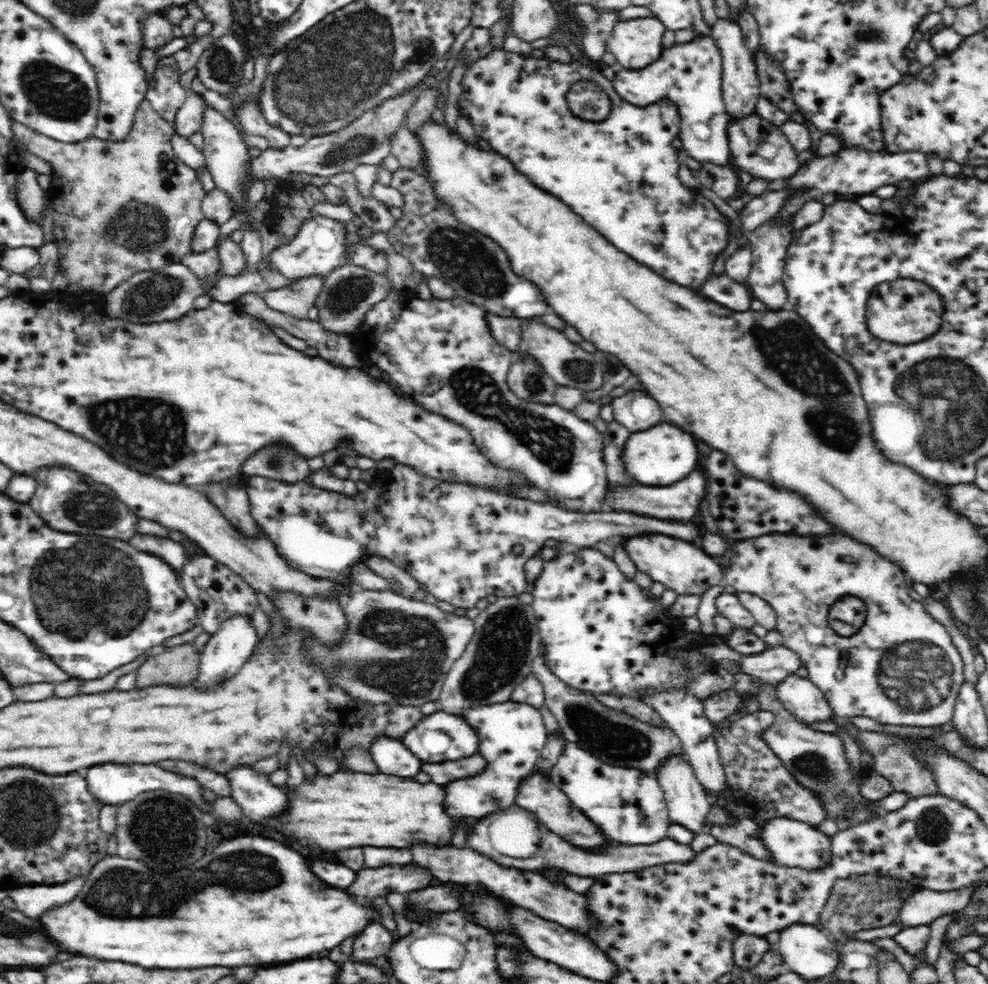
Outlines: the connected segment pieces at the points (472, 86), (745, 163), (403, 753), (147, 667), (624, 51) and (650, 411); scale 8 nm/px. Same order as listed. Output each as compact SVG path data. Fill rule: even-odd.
M503 47L492 48L486 56L474 60L463 74L458 116L464 116L464 120L472 124L481 144L490 144L496 154L510 160L532 184L560 198L618 250L660 272L664 278L698 292L712 274L717 257L728 245L730 225L729 219L712 201L692 192L678 177L680 164L675 144L680 126L678 105L670 99L658 99L641 106L624 103L597 64L592 60L591 63L578 60L576 56L570 62L558 62L522 56ZM582 79L602 83L606 94L611 96L613 106L606 120L586 122L570 112L566 93L572 84Z
M756 114L744 120L729 120L728 140L731 163L738 165L742 172L751 173L755 178L764 178L768 182L778 178L790 178L800 168L798 152L792 147L782 129Z
M376 736L370 741L370 756L380 773L412 780L421 772L421 760L416 759L400 740Z
M194 643L173 646L164 653L150 655L135 671L137 688L170 685L182 688L196 678L199 653Z
M656 16L620 21L606 44L607 50L623 68L644 68L660 56L664 32L664 23Z
M634 390L634 398L632 398L630 392L624 394L624 396L612 398L609 406L614 412L613 419L630 432L650 428L664 420L662 418L664 414L662 414L658 402L654 398L644 396L638 390Z

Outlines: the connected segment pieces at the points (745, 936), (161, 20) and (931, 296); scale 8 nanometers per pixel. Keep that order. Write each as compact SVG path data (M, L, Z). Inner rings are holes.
M736 931L731 940L733 959L738 967L752 968L760 960L764 951L770 946L765 937Z
M150 12L139 20L139 32L144 47L158 50L173 39L173 24L162 12Z
M898 279L892 284L875 287L867 303L868 328L880 339L908 344L932 336L940 324L940 298L932 289L916 280Z

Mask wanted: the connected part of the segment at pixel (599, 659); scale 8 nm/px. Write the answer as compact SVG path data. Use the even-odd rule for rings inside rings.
M580 548L578 552L564 553L544 562L544 566L540 574L531 582L531 594L533 596L532 607L536 618L538 619L538 626L542 633L542 641L545 643L544 661L547 667L569 687L580 689L582 692L601 693L612 692L618 695L634 695L639 698L637 690L640 687L648 687L657 691L664 687L686 687L686 676L692 674L700 674L704 670L710 670L719 664L713 663L710 666L696 666L696 668L685 668L683 664L674 656L669 655L669 650L677 648L690 647L700 648L705 642L704 636L701 633L690 633L684 629L684 623L678 618L674 618L667 614L666 608L658 605L658 599L649 598L646 595L646 590L638 586L633 580L628 580L625 574L618 568L613 558L607 557L595 548Z

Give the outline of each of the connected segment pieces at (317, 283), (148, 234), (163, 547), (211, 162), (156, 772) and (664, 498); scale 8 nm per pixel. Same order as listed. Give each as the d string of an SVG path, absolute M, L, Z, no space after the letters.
M314 277L300 280L298 288L282 288L280 292L264 292L261 296L268 309L296 320L307 320L308 311L314 307L316 296L322 290L322 284L324 277Z
M149 100L140 102L131 131L119 141L92 136L80 142L67 143L34 131L16 120L11 122L11 127L16 140L28 152L50 162L54 170L49 184L56 204L52 235L70 284L78 284L82 296L95 297L98 293L108 293L138 272L174 264L191 252L196 225L203 217L205 192L196 172L174 152L170 142L175 133L172 123L160 116Z
M138 532L133 535L134 536L128 540L131 546L136 546L136 548L146 550L146 552L156 552L158 556L167 560L179 574L187 558L185 549L180 543L170 540L168 537L156 537L154 535L145 535Z
M206 103L202 109L201 133L204 136L203 155L205 156L206 168L212 175L212 180L216 187L220 187L236 201L243 195L241 192L241 182L247 175L247 162L250 160L253 152L246 146L240 138L240 129L234 127L232 122L216 108L212 108Z
M104 762L104 764L96 764L86 768L84 780L88 790L104 804L104 805L122 805L126 802L134 800L144 791L154 789L166 789L172 792L184 794L196 800L200 798L200 793L196 788L198 782L192 778L186 778L184 774L176 774L176 772L168 772L160 766L154 764L116 764L116 762Z
M702 468L702 474L692 472L686 478L670 484L670 486L640 486L640 484L626 484L608 481L602 499L604 509L616 512L634 512L644 514L660 520L686 520L689 522L700 512L700 504L706 498L707 484Z

